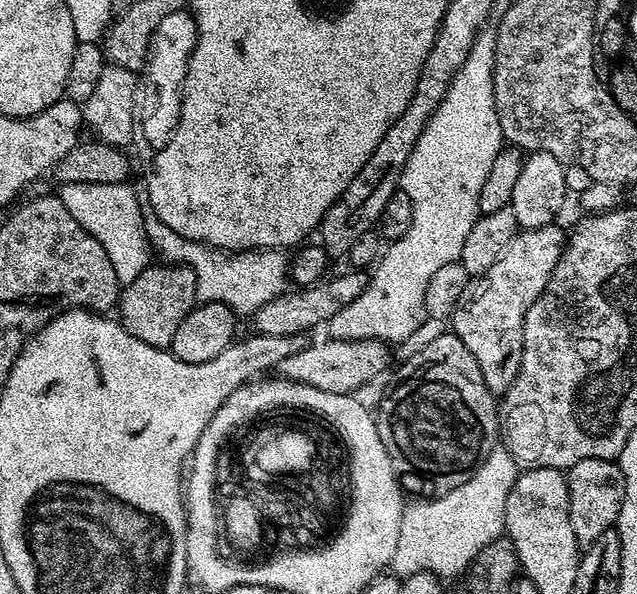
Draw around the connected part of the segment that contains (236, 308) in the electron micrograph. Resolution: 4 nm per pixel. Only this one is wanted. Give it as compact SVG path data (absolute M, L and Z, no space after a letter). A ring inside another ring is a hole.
M147 176L133 178L131 182L138 207L141 208L147 241L155 258L166 265L185 265L195 272L195 295L199 304L221 302L230 306L237 316L254 315L266 303L285 292L290 277L290 259L283 250L237 250L227 251L186 240L162 223L150 203Z

